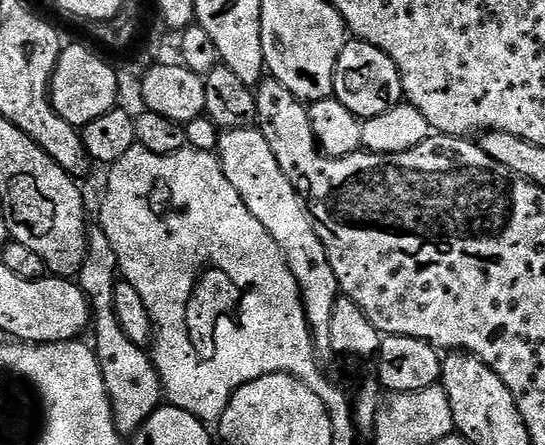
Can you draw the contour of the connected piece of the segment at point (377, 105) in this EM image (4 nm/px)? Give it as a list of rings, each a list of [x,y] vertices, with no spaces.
[[[357,38],[347,39],[346,45],[340,50],[340,58],[334,71],[334,94],[352,114],[365,122],[392,110],[403,103],[402,79],[398,73],[396,62],[384,54],[376,46]]]

